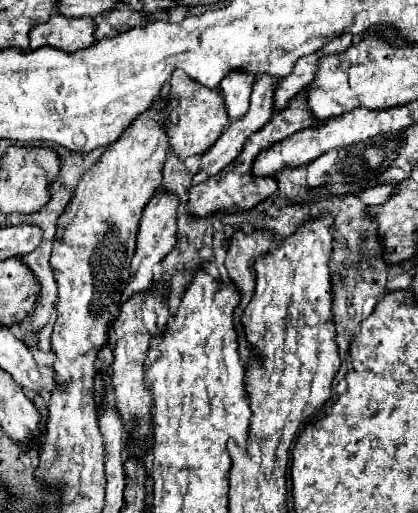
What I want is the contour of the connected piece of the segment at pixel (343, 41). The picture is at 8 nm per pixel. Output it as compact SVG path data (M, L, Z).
M340 35L338 39L332 39L330 43L326 43L326 51L322 51L322 55L332 55L338 51L344 51L346 47L350 47L352 43L352 35Z

